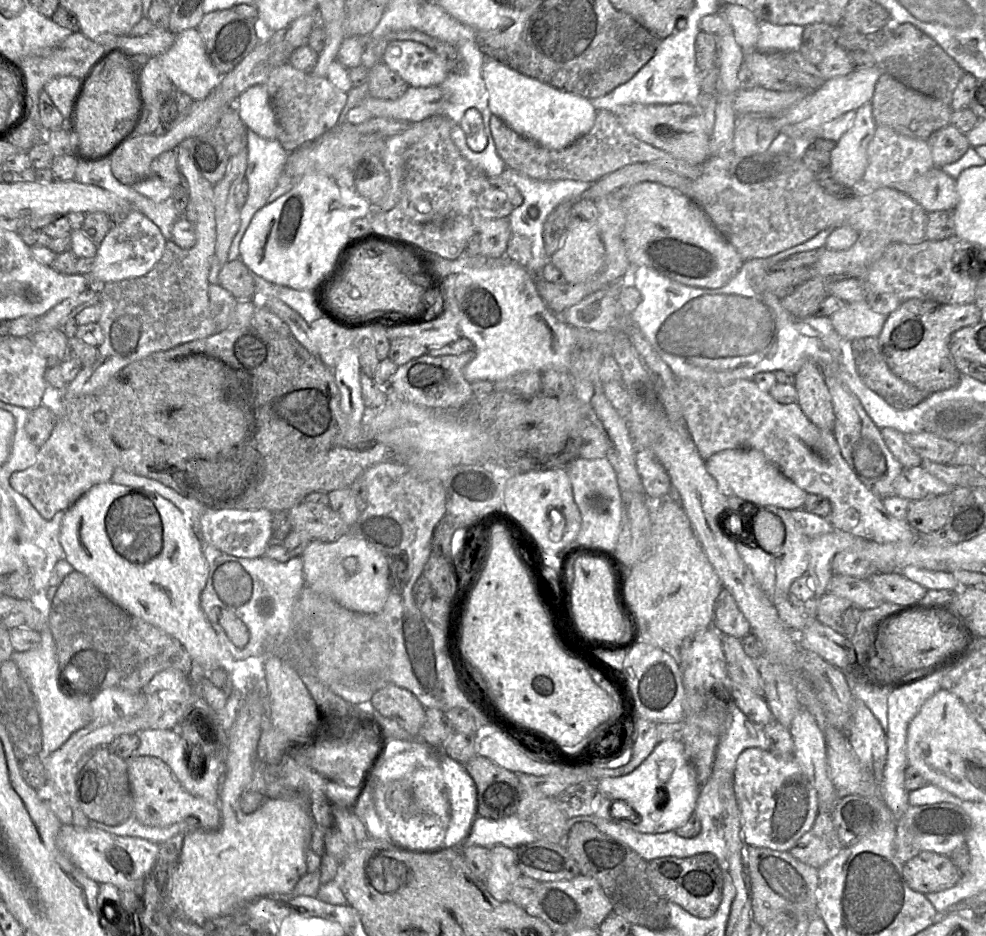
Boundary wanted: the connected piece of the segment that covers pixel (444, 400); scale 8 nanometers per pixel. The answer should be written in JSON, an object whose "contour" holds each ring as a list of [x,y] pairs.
{"contour":[[[474,351],[438,357],[426,353],[398,366],[392,375],[390,391],[392,395],[416,405],[434,409],[461,409],[474,399],[471,383],[464,376],[464,369],[474,356]]]}

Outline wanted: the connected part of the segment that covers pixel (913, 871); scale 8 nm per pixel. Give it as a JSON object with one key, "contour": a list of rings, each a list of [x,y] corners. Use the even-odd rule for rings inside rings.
{"contour":[[[922,851],[904,863],[904,876],[909,886],[923,894],[955,886],[962,874],[947,855],[935,851]]]}

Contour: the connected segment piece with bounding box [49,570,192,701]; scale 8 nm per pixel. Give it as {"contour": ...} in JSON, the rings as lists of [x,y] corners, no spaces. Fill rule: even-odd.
{"contour":[[[73,570],[73,572],[66,576],[59,584],[51,606],[49,627],[56,645],[60,688],[63,690],[65,695],[71,698],[87,699],[91,701],[101,691],[109,688],[117,688],[132,693],[139,693],[157,674],[165,670],[178,670],[187,675],[192,668],[192,659],[177,639],[140,618],[129,614],[105,596],[86,576],[77,571]]]}

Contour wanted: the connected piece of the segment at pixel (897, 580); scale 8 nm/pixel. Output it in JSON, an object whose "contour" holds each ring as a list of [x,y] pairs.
{"contour":[[[898,572],[877,573],[868,580],[885,602],[896,604],[899,607],[917,604],[927,593],[923,586]]]}

